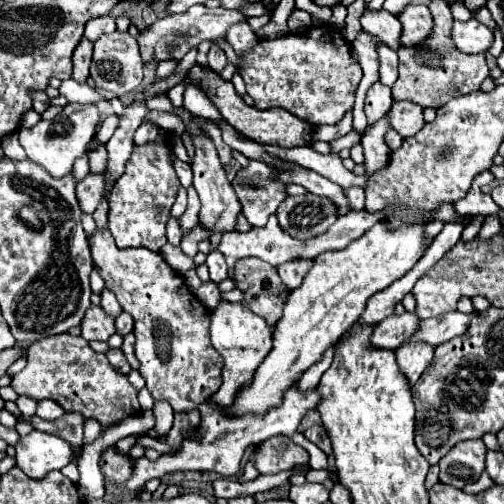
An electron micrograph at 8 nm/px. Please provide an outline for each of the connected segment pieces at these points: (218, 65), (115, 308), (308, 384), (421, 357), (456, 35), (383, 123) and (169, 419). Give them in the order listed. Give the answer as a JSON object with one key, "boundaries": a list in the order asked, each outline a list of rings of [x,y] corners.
{"boundaries":[[[[211,45],[209,53],[207,53],[207,59],[209,59],[209,67],[211,67],[215,73],[221,73],[221,69],[227,65],[225,53],[223,53],[217,45]]],[[[107,287],[101,291],[101,307],[105,311],[109,311],[109,315],[115,315],[115,317],[123,311],[121,305],[119,305],[119,301],[115,299],[115,293],[111,289],[107,289]]],[[[335,345],[329,347],[329,349],[325,351],[325,355],[323,355],[313,367],[309,367],[309,371],[305,371],[305,375],[301,375],[301,379],[297,381],[297,387],[301,387],[301,391],[307,391],[307,389],[317,387],[321,375],[329,369],[329,363],[331,363],[333,355],[335,355]]],[[[405,343],[395,351],[397,365],[405,375],[409,385],[415,385],[425,367],[433,359],[433,347],[425,347],[425,343]]],[[[471,17],[465,23],[453,21],[451,39],[453,45],[463,53],[485,53],[493,43],[493,33],[483,23]]],[[[387,115],[383,119],[379,119],[363,137],[361,145],[365,151],[365,175],[371,175],[373,171],[381,169],[387,161],[389,161],[389,147],[383,141],[383,135],[389,131],[389,123],[387,123]]],[[[157,401],[155,407],[153,407],[153,413],[155,413],[155,421],[157,421],[155,431],[165,435],[173,427],[173,415],[175,413],[173,413],[171,405],[167,401]]]]}

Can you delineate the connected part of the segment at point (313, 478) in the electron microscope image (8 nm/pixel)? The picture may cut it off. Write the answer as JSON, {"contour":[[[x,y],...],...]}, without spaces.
{"contour":[[[309,469],[306,475],[306,481],[313,483],[321,483],[323,484],[329,491],[333,488],[334,484],[329,481],[329,473],[324,469],[314,470]]]}

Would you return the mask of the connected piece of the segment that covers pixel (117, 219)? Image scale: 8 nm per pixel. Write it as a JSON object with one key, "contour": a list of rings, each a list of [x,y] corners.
{"contour":[[[159,129],[159,137],[155,141],[145,143],[145,145],[135,145],[131,159],[127,163],[125,175],[121,175],[121,179],[115,183],[113,195],[109,197],[109,231],[111,231],[117,247],[119,249],[147,247],[151,251],[159,251],[167,243],[165,225],[169,221],[169,211],[171,211],[171,205],[175,203],[179,187],[181,187],[181,183],[173,169],[173,133]]]}

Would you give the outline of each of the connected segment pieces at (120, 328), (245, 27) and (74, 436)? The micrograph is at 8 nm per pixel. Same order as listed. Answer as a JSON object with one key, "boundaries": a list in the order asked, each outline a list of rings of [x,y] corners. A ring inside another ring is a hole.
{"boundaries":[[[[123,311],[123,313],[115,319],[115,327],[117,327],[117,333],[119,333],[119,335],[131,333],[131,331],[133,331],[133,317]]],[[[243,21],[243,23],[237,23],[237,25],[229,27],[229,29],[227,29],[227,33],[225,33],[225,39],[227,39],[227,41],[231,43],[231,47],[235,49],[239,63],[241,63],[241,55],[247,51],[247,47],[251,47],[253,43],[257,43],[257,41],[259,41],[259,39],[257,39],[257,35],[253,33],[253,29],[249,27],[249,23],[247,23],[247,21]]],[[[65,413],[55,421],[45,421],[39,417],[33,417],[33,427],[59,435],[61,439],[67,439],[71,443],[71,461],[77,461],[79,453],[77,449],[83,445],[83,417],[77,413]]]]}

